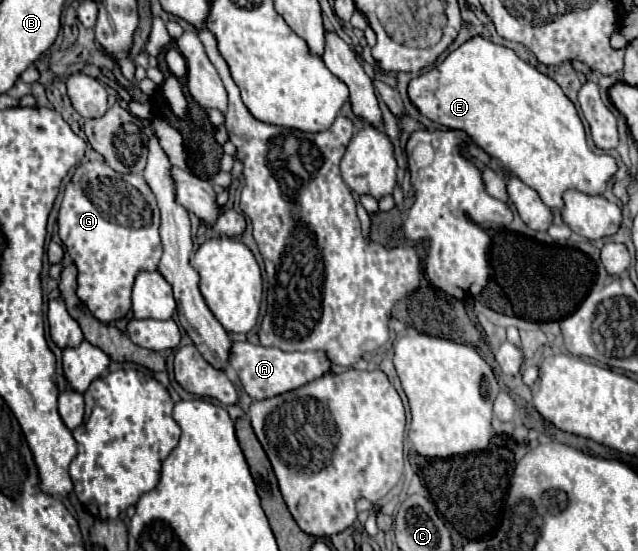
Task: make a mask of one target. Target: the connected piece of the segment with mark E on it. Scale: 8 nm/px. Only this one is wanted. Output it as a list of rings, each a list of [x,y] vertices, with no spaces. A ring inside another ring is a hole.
[[[483,37],[465,41],[437,67],[411,79],[407,95],[417,111],[427,119],[449,129],[463,129],[477,143],[477,147],[481,147],[489,157],[499,159],[507,171],[535,189],[551,209],[561,209],[561,205],[565,205],[563,195],[567,189],[603,195],[605,187],[617,173],[617,161],[609,153],[597,153],[589,149],[577,109],[563,89],[553,79],[519,59],[511,49],[495,45]]]

